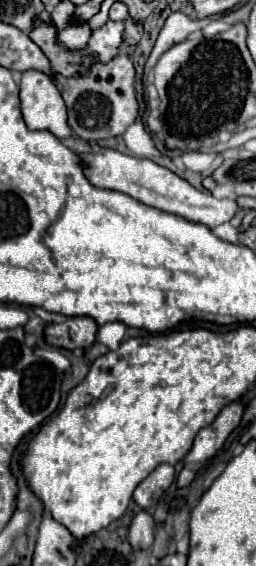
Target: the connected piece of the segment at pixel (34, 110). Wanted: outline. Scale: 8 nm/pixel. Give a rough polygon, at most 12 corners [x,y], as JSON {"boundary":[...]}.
{"boundary":[[22,72],[28,128],[72,138],[64,100],[48,74]]}

